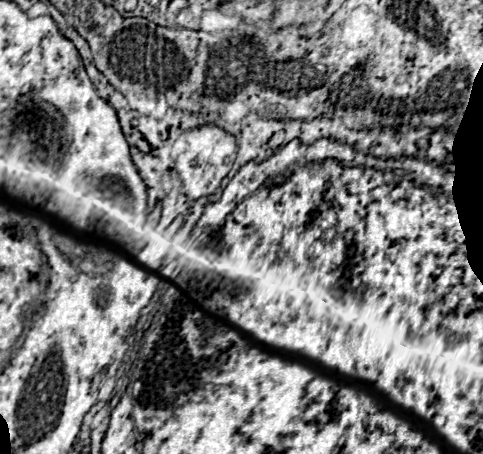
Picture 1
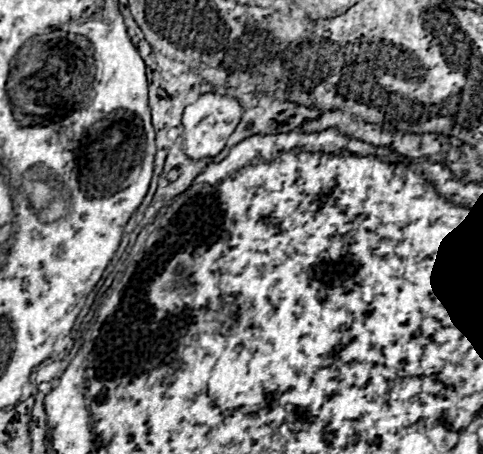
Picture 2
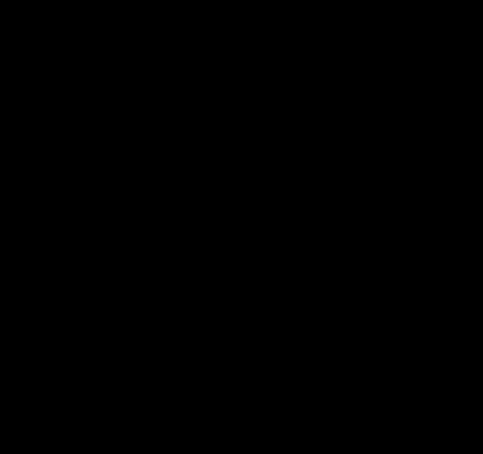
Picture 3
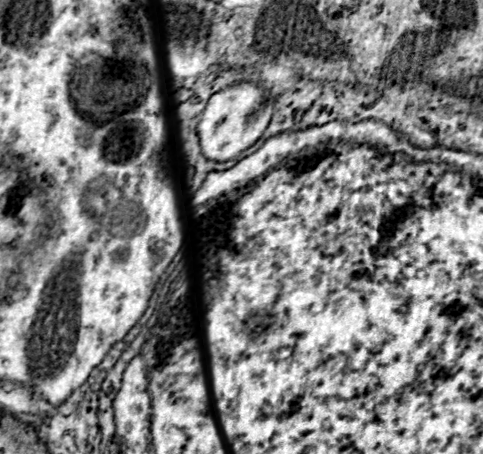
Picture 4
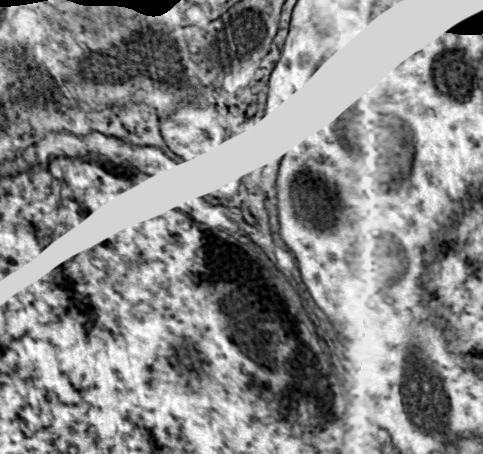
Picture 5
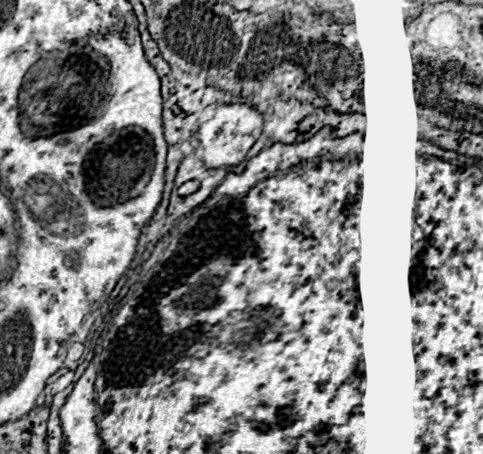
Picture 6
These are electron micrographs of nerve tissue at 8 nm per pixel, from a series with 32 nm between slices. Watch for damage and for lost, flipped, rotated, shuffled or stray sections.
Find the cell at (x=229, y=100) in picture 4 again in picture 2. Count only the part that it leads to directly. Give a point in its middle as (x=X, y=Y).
(x=207, y=126)

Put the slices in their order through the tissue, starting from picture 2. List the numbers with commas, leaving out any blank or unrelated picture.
2, 6, 1, 5, 4

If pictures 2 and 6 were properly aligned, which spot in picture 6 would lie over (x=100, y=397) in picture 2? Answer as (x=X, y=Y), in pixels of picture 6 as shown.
(x=108, y=408)

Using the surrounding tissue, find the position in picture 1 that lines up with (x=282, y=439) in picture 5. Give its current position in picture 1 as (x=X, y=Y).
(x=196, y=406)

